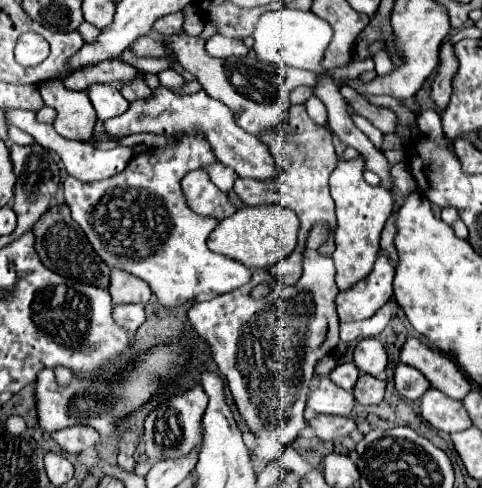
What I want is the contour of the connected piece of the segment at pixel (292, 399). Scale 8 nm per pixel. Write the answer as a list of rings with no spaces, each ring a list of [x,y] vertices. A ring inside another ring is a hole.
[[[316,224],[304,252],[302,278],[296,284],[284,286],[272,280],[268,270],[256,270],[242,288],[198,302],[188,310],[190,324],[210,344],[214,362],[224,374],[242,418],[258,436],[258,448],[254,452],[258,466],[278,460],[284,446],[304,428],[302,412],[314,368],[318,360],[332,354],[334,346],[340,342],[334,304],[338,294],[334,264],[330,256],[320,256],[316,252],[326,236],[326,226]],[[260,282],[268,282],[272,292],[264,300],[252,300],[250,290]]]

